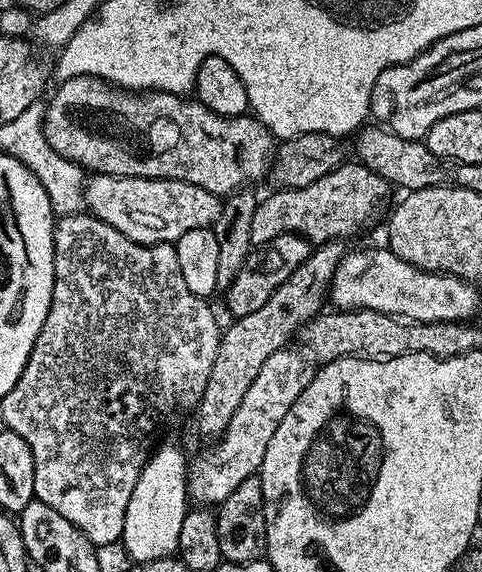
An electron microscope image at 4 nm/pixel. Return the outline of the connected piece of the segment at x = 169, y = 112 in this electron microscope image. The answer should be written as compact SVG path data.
M92 75L67 79L63 87L45 104L44 137L69 162L78 163L95 175L123 175L145 179L175 179L208 189L219 197L241 191L271 174L276 154L276 140L253 114L217 115L197 98L173 95L167 91L135 93L115 89Z

